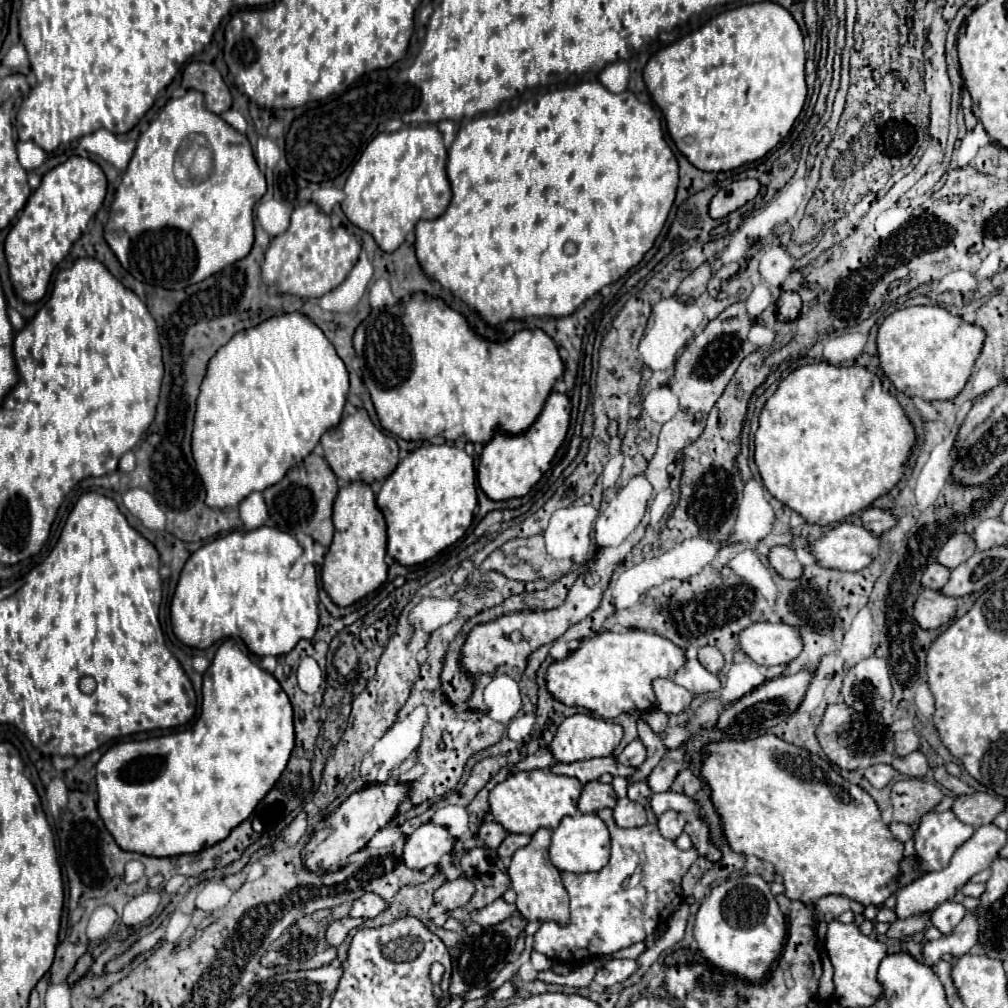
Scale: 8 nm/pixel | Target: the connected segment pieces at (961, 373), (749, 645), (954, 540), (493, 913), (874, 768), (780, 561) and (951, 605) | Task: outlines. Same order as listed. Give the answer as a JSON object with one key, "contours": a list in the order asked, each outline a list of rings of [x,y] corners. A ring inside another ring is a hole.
{"contours":[[[[917,305],[899,309],[883,319],[877,331],[877,355],[883,373],[897,387],[897,391],[909,397],[921,397],[925,401],[953,399],[965,387],[971,369],[975,365],[975,359],[981,353],[983,341],[985,341],[985,331],[979,329],[977,325],[961,321],[961,317],[951,315],[947,309],[939,305]]],[[[755,623],[739,633],[739,645],[759,665],[785,665],[795,659],[803,643],[795,627],[785,623]]],[[[955,533],[939,551],[939,563],[955,569],[975,553],[975,541],[967,533]]],[[[497,899],[493,901],[491,905],[483,907],[483,909],[473,909],[471,911],[471,921],[479,923],[481,927],[491,927],[491,925],[497,925],[501,921],[505,921],[507,917],[511,917],[511,913],[515,911],[515,905],[509,905],[505,903],[505,899]]],[[[871,765],[865,769],[863,777],[875,787],[875,789],[883,789],[895,775],[895,769],[891,765]]],[[[779,545],[769,551],[769,565],[783,577],[783,579],[799,579],[803,573],[801,563],[795,557],[795,551],[791,547]]],[[[923,589],[915,601],[915,621],[923,629],[939,629],[949,623],[957,611],[957,599],[943,595],[941,591]]]]}

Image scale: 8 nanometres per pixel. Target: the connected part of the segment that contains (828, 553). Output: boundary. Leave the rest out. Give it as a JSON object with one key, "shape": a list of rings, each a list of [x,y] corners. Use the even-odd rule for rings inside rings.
{"shape":[[[839,523],[809,543],[811,553],[823,567],[859,571],[879,555],[879,539],[861,525]]]}

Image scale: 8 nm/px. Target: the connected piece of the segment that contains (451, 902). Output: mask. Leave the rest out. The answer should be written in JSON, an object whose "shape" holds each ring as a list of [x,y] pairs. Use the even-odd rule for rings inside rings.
{"shape":[[[459,877],[455,881],[443,883],[435,891],[433,899],[435,899],[435,905],[443,907],[445,911],[451,911],[451,909],[457,909],[457,907],[465,907],[473,893],[475,893],[473,883],[469,879],[465,879],[465,877]]]}

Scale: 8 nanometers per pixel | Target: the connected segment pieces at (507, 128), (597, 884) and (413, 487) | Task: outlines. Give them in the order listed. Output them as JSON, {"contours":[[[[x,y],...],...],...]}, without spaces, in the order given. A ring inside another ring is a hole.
{"contours":[[[[589,81],[589,83],[579,83],[575,87],[565,87],[559,91],[549,91],[549,93],[537,93],[527,101],[521,101],[515,109],[501,113],[501,115],[491,115],[491,117],[477,117],[471,119],[467,125],[463,125],[449,149],[449,159],[447,159],[447,175],[453,187],[453,199],[447,211],[429,221],[419,221],[415,225],[415,247],[417,247],[417,259],[423,267],[423,271],[439,281],[445,289],[455,293],[455,297],[461,297],[465,303],[469,303],[477,313],[489,323],[499,327],[507,319],[523,319],[527,315],[545,315],[545,317],[567,317],[573,311],[579,309],[579,305],[595,295],[599,289],[605,285],[615,283],[619,277],[623,277],[633,265],[637,265],[643,255],[653,247],[657,235],[661,233],[669,209],[675,199],[675,189],[677,189],[677,179],[679,179],[679,167],[677,159],[667,145],[663,137],[663,127],[661,119],[653,111],[651,105],[641,103],[631,91],[623,91],[619,95],[609,93],[599,81]],[[567,241],[577,243],[577,253],[575,255],[565,255],[563,245]]],[[[601,809],[597,815],[603,819],[603,823],[607,825],[607,829],[611,833],[611,859],[601,871],[595,871],[595,873],[563,873],[563,885],[571,899],[569,923],[559,925],[557,921],[545,921],[539,927],[539,931],[535,933],[535,943],[533,943],[535,951],[543,953],[545,957],[549,957],[553,961],[567,963],[571,967],[591,961],[593,955],[613,955],[619,949],[639,943],[647,935],[651,935],[661,923],[669,921],[673,911],[683,901],[681,877],[699,857],[693,847],[689,851],[677,849],[673,841],[667,841],[665,837],[661,837],[661,833],[655,825],[647,823],[643,827],[619,829],[613,821],[611,809]]],[[[447,443],[419,447],[417,453],[409,453],[405,459],[401,459],[397,469],[383,481],[383,487],[377,495],[377,507],[387,521],[387,555],[401,565],[417,565],[433,559],[437,553],[461,539],[471,527],[473,511],[477,507],[473,457]]]]}

